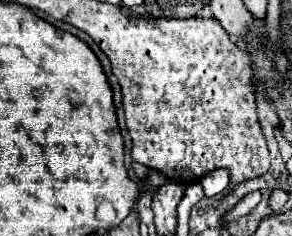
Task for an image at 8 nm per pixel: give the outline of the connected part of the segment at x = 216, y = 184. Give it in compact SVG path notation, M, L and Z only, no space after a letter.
M216 169L214 173L208 173L208 177L202 177L200 185L204 187L206 197L214 197L228 187L228 171L226 169Z

